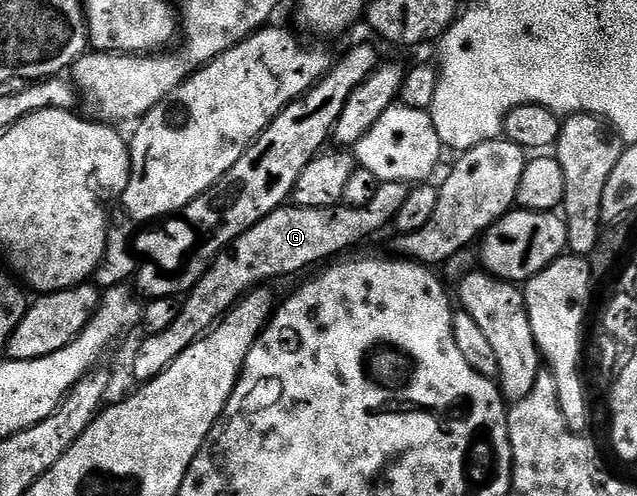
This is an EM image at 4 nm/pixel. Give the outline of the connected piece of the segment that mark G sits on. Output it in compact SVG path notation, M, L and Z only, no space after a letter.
M381 182L378 191L374 191L374 199L370 199L370 203L362 203L362 207L350 207L343 203L326 209L281 207L270 215L266 215L258 223L254 223L254 227L247 229L237 241L232 242L217 256L208 270L197 279L196 286L188 290L186 296L179 302L174 323L170 323L166 331L149 333L143 338L145 341L137 347L136 354L132 357L132 373L137 377L137 382L152 381L159 373L166 371L166 367L170 367L170 363L178 359L183 349L200 340L241 297L268 283L271 277L288 277L291 273L302 272L307 265L319 266L329 259L339 258L347 254L344 253L347 249L352 249L359 241L366 240L371 233L376 233L387 225L389 228L395 222L408 190L409 186L402 182Z

